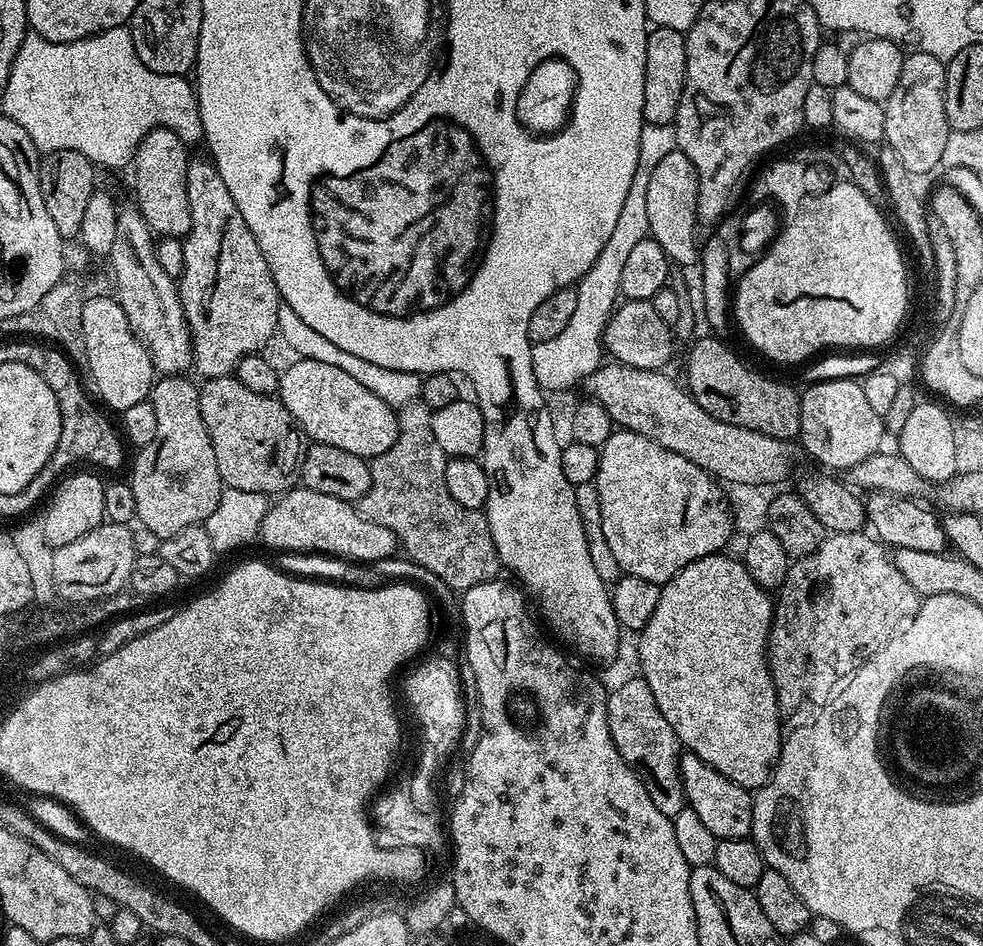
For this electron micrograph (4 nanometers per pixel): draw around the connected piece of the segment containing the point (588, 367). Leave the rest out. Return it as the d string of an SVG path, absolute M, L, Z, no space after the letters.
M635 187L626 193L626 202L622 202L622 210L618 213L618 226L614 226L614 234L602 246L602 254L590 266L590 270L575 285L578 294L578 307L570 318L570 326L561 330L550 342L538 342L532 345L532 365L534 378L538 386L545 393L564 392L581 383L600 367L602 363L602 341L604 327L608 324L620 296L620 279L622 278L622 265L630 255L630 250L637 242L642 242L649 235L648 219L646 218L646 194Z

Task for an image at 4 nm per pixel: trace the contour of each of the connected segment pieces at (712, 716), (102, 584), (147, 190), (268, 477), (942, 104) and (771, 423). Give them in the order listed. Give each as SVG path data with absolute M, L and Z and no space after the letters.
M724 555L703 556L690 562L690 566L660 588L654 612L638 632L639 675L650 686L662 718L670 722L687 751L714 766L718 774L726 774L730 782L755 790L770 779L782 743L776 687L768 669L768 632L772 628L774 600L762 585L750 578L743 559Z
M100 524L90 534L66 546L55 549L52 555L52 584L68 602L91 602L114 596L127 585L130 570L136 561L132 528L127 524Z
M155 128L142 138L132 158L130 173L136 187L135 207L140 209L142 218L157 237L187 236L190 218L190 198L186 198L186 166L190 159L189 149L184 141L168 128Z
M235 375L230 376L214 376L205 379L199 385L200 389L200 409L202 410L202 422L206 422L206 434L210 434L210 446L214 446L214 458L218 461L218 474L227 487L234 490L246 490L247 492L260 492L263 496L271 497L272 492L275 494L283 494L293 487L294 481L298 476L298 469L302 459L302 441L301 433L298 431L298 425L293 420L290 410L286 410L286 406L276 396L267 396L266 394L254 394L254 390L250 390L247 386L242 386L242 382L236 380Z
M909 51L902 62L902 74L898 74L898 86L894 86L894 94L883 101L886 114L886 130L883 143L898 159L902 166L920 178L927 172L937 171L942 162L942 150L946 147L946 138L950 131L946 118L946 64L934 58L934 54Z
M707 334L701 340L691 341L692 349L688 352L688 384L687 391L692 397L714 418L718 418L727 424L742 426L746 430L754 430L758 434L766 434L770 438L779 440L795 441L800 435L800 392L792 389L790 385L783 384L780 380L771 380L752 368L747 368L730 349L727 348L723 339L715 335Z

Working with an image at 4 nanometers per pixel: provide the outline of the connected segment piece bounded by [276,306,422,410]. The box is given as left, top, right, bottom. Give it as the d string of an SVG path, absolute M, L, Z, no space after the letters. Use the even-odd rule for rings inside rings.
M282 306L278 310L276 326L279 339L284 339L288 343L289 350L296 352L292 354L299 359L326 362L330 366L338 366L338 370L346 370L346 374L350 374L350 378L355 378L361 386L366 386L366 390L378 394L378 398L382 398L382 402L386 402L392 408L399 410L405 408L410 402L421 399L421 373L392 370L386 366L377 366L375 362L366 362L366 358L346 354L346 350L338 350L338 346L334 346L334 342L330 342L330 338L322 338L322 334L318 334L318 330L306 326L306 322L302 322L302 318L298 318L298 314L294 314L294 310L290 310L287 306Z

